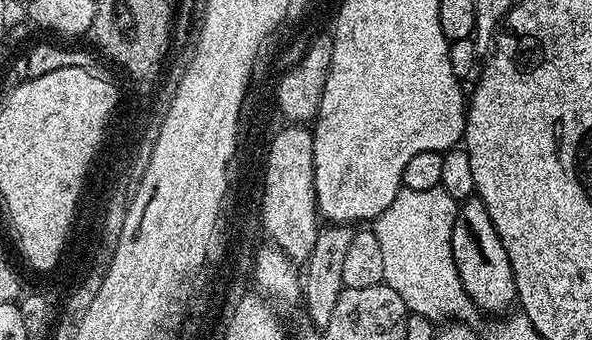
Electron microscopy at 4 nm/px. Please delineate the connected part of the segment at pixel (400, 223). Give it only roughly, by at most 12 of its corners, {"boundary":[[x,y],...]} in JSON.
{"boundary":[[401,189],[374,220],[383,285],[433,324],[470,306],[457,199]]}

